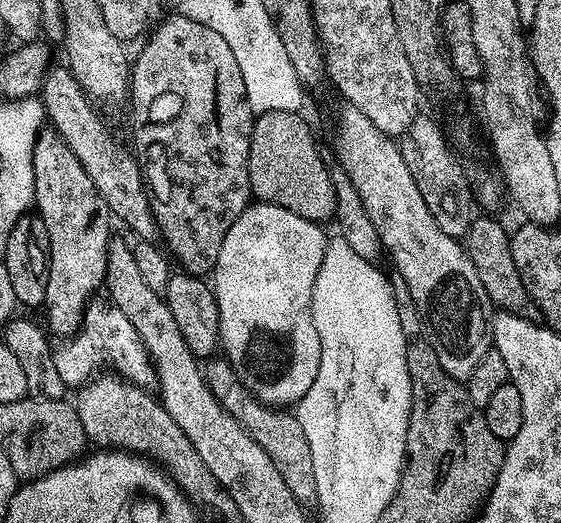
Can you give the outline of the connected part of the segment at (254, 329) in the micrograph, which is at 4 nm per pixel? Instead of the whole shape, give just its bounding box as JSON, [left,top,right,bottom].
[212,202,328,408]

